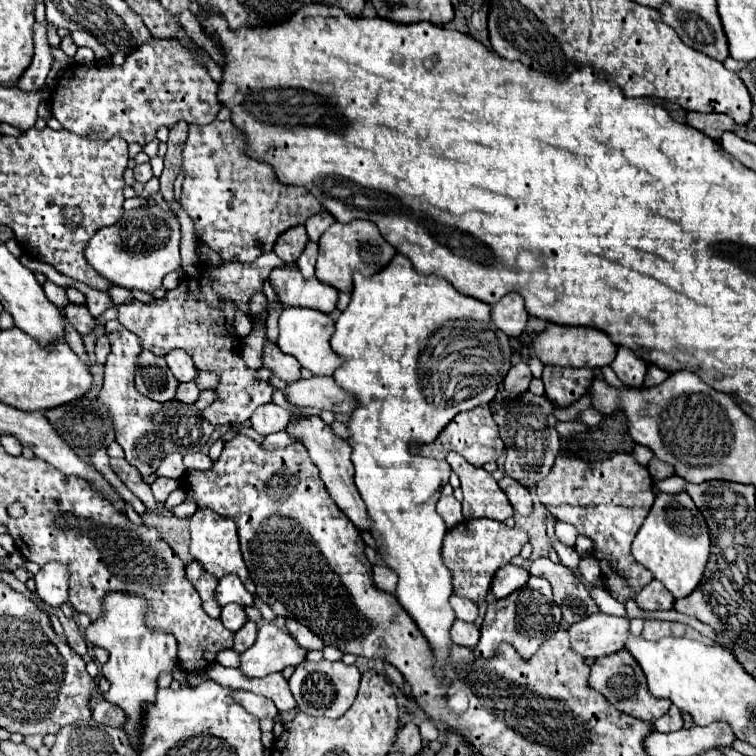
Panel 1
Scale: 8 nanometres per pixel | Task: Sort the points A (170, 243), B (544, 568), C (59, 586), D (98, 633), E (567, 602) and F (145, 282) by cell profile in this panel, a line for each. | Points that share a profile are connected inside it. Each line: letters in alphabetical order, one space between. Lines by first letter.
A F
B E
C
D

